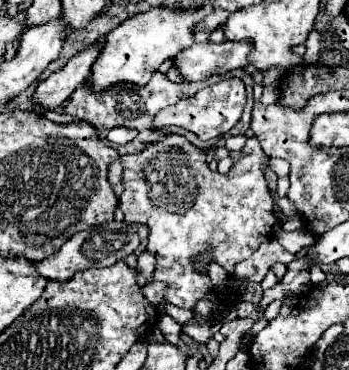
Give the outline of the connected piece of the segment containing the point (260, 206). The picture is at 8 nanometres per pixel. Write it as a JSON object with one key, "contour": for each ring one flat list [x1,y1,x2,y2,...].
{"contour":[[163,135,157,143,151,143,141,151,141,155,125,155,123,163,123,195,119,199,119,207,125,213,125,223,141,223,149,227,149,243,147,251,155,255,157,269,153,273,153,281,163,281,167,285,165,301,183,309,193,309,197,301,201,301,211,289,207,268,197,271,193,267,193,255,201,255,209,251,211,261,219,263,229,275,233,273,239,261,249,259,261,243,269,239,273,231,273,201,265,183,265,165,263,152,256,137,248,138,242,150,243,157,235,159,231,171,227,175,215,173,205,163,205,151,191,145,183,135]]}

